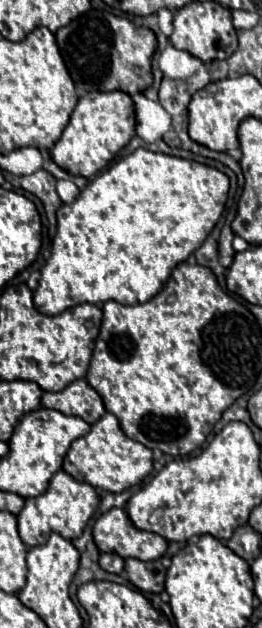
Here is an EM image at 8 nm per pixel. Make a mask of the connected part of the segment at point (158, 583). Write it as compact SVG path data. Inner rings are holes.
M126 558L124 572L128 580L142 592L156 592L160 594L164 590L164 580L166 580L166 568L162 562L142 562L138 558Z

